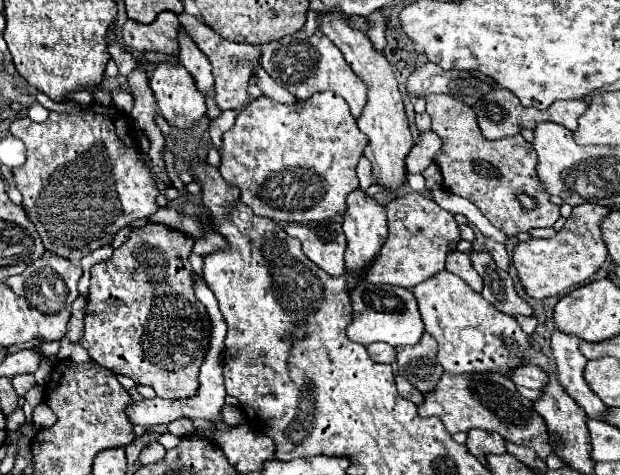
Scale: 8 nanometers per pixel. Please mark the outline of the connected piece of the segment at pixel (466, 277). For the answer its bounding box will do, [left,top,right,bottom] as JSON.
[446,250,482,292]

